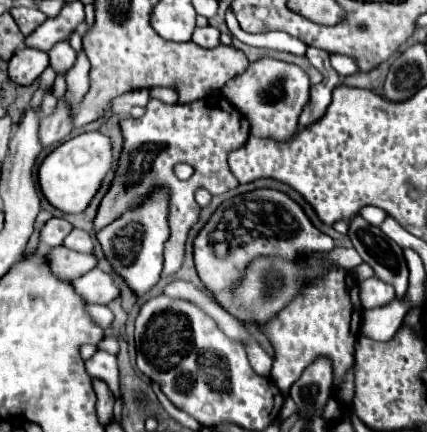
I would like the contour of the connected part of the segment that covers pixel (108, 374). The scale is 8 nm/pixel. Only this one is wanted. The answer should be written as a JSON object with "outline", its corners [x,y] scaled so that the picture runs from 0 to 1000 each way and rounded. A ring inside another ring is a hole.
{"outline":[[[225,813],[215,831],[201,836],[201,863],[215,873],[230,873],[253,887],[262,910],[276,919],[276,850],[272,850],[272,826],[248,817],[248,813]]]}

